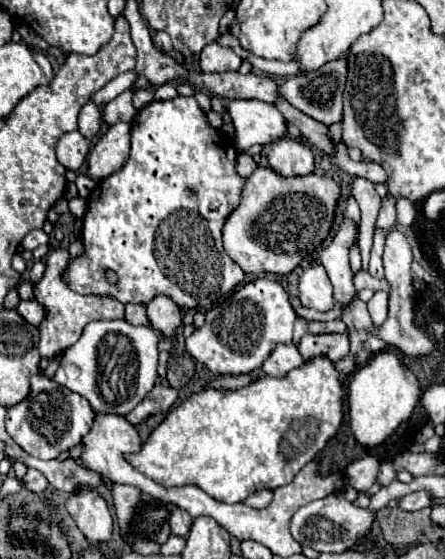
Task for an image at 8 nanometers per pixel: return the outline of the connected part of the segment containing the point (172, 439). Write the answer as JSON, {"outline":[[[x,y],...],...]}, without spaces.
{"outline":[[[314,356],[300,368],[294,368],[282,378],[258,376],[244,388],[216,390],[206,388],[190,394],[184,402],[168,412],[164,422],[150,434],[138,454],[126,456],[128,462],[162,486],[200,486],[212,498],[236,504],[244,502],[252,492],[270,488],[276,490],[292,482],[292,478],[324,448],[324,444],[336,436],[344,412],[342,412],[342,382],[340,372],[326,356]]]}

